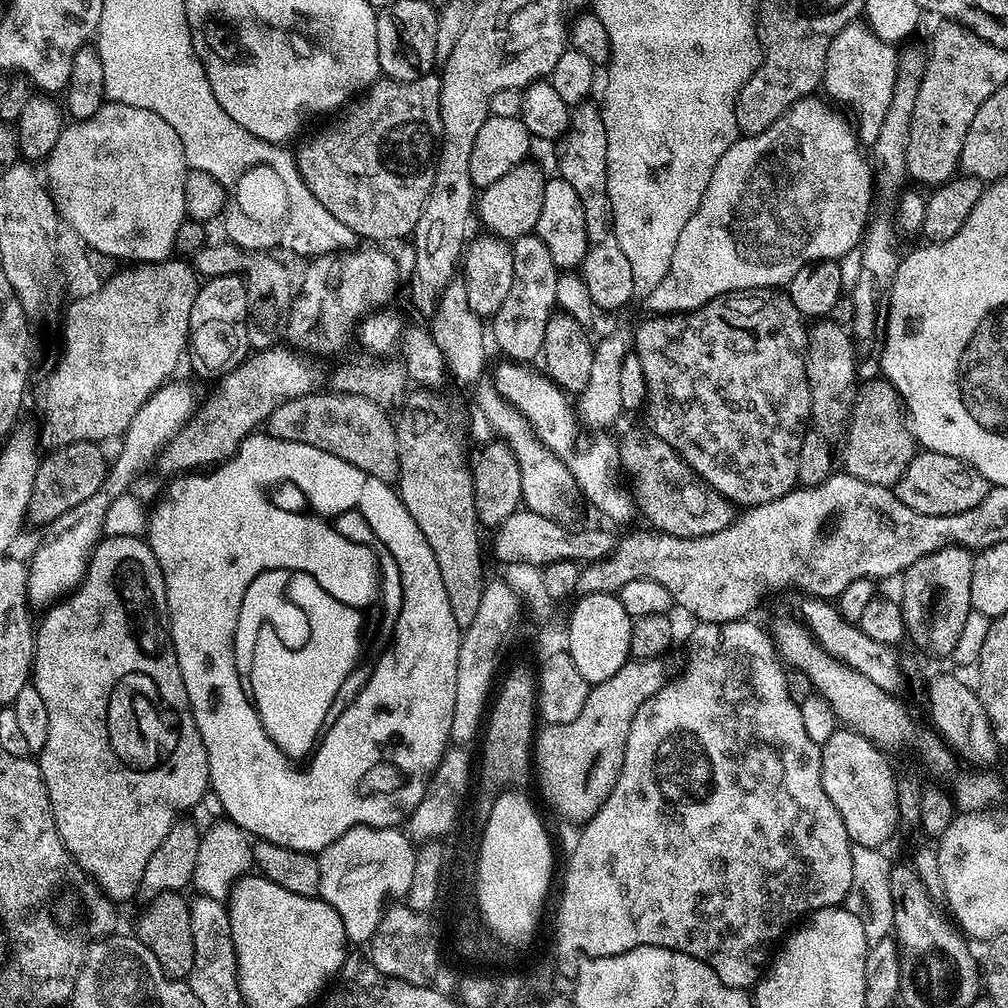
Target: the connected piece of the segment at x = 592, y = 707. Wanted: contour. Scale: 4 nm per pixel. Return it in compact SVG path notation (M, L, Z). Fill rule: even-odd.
M634 660L621 666L618 674L606 678L606 682L591 685L586 706L582 706L574 722L544 724L534 736L534 776L540 787L540 796L564 820L573 820L576 826L583 825L598 814L598 810L610 798L620 777L630 726L638 710L665 683L663 663L660 660Z

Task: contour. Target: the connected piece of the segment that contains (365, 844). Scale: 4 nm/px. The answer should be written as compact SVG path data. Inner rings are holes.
M364 825L352 827L346 834L335 839L317 855L319 862L320 898L332 908L338 910L343 918L344 932L351 943L371 941L376 933L388 894L398 898L407 895L410 881L413 877L414 862L416 861L413 841L398 828L370 828Z

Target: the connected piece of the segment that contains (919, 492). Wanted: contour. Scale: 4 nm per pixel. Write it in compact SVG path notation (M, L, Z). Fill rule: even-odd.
M920 450L910 462L910 466L906 466L906 474L902 474L902 478L894 485L894 491L899 500L906 502L906 506L910 506L910 510L918 510L918 514L941 516L942 514L962 514L966 510L974 510L974 506L978 506L978 502L982 502L982 498L986 498L989 487L987 478L977 468L971 468L965 460L959 460L950 454Z

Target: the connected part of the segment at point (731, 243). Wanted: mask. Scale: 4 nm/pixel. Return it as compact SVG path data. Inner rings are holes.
M808 95L796 101L794 106L790 106L762 134L757 136L740 136L732 143L730 150L718 158L718 166L714 166L714 174L710 174L710 186L702 198L696 213L682 226L678 234L678 246L674 246L674 258L670 258L670 270L666 278L662 280L654 291L647 293L648 312L652 314L667 314L669 312L692 312L695 308L700 308L706 302L714 298L726 295L727 292L746 292L750 288L774 288L779 289L787 285L789 280L802 270L802 266L813 264L816 260L835 260L846 253L853 251L861 243L866 229L870 224L868 211L872 208L872 196L874 197L874 168L869 157L864 156L862 145L857 137L856 129L851 123L844 121L845 113L837 110L827 99L815 100L815 95Z

